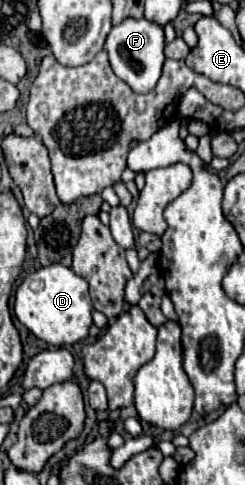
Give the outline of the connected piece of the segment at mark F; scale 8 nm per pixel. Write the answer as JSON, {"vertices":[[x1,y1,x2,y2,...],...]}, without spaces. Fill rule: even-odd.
{"vertices":[[126,18,122,24,114,26,106,38,106,44,104,44,108,56,110,56,110,64,112,64,112,70,134,90,134,92,150,92,160,74,162,74,162,62,166,60,164,58,164,30,162,26,158,24,152,24,148,22,146,18,140,18,140,20,132,20,132,18]]}

